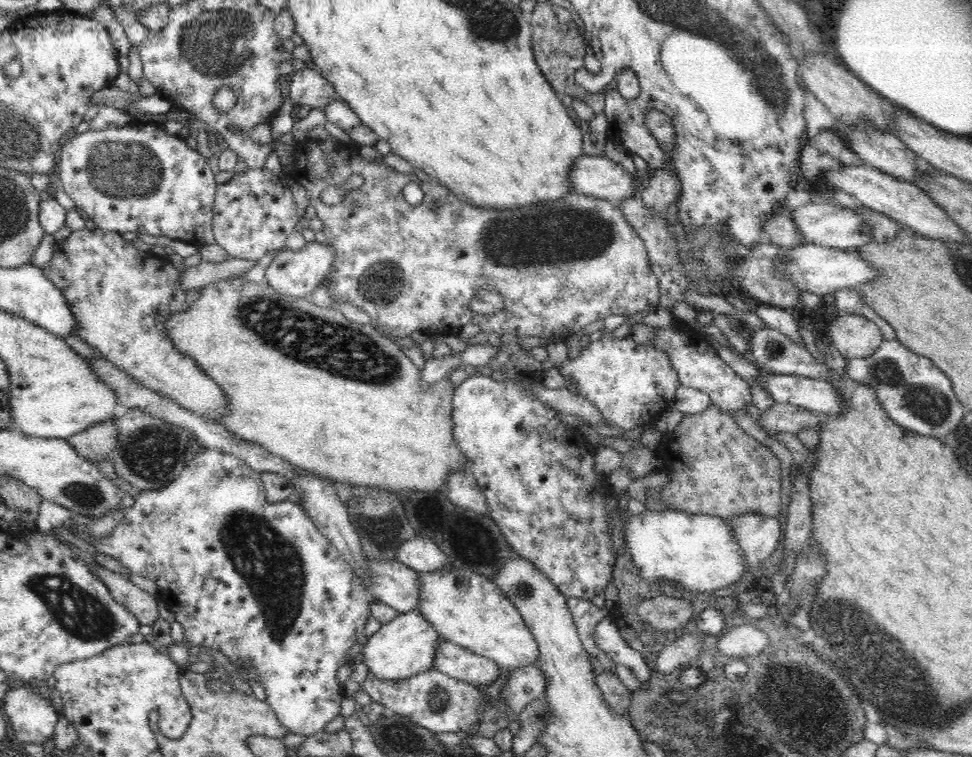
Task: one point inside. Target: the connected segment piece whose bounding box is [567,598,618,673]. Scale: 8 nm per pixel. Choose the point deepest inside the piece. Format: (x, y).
(586, 616)

